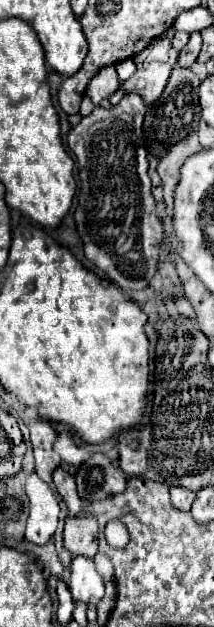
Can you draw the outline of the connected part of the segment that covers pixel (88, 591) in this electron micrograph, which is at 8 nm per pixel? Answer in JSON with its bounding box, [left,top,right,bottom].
[68,557,104,605]

